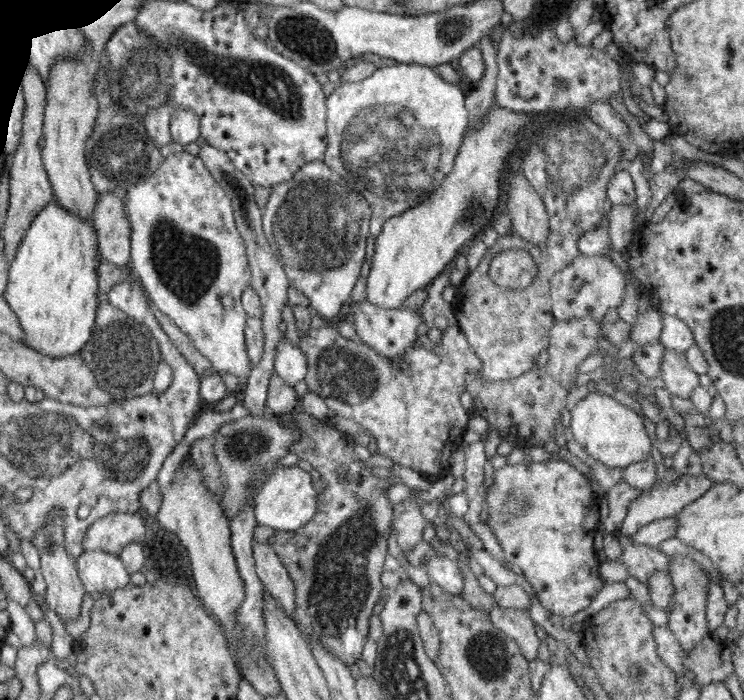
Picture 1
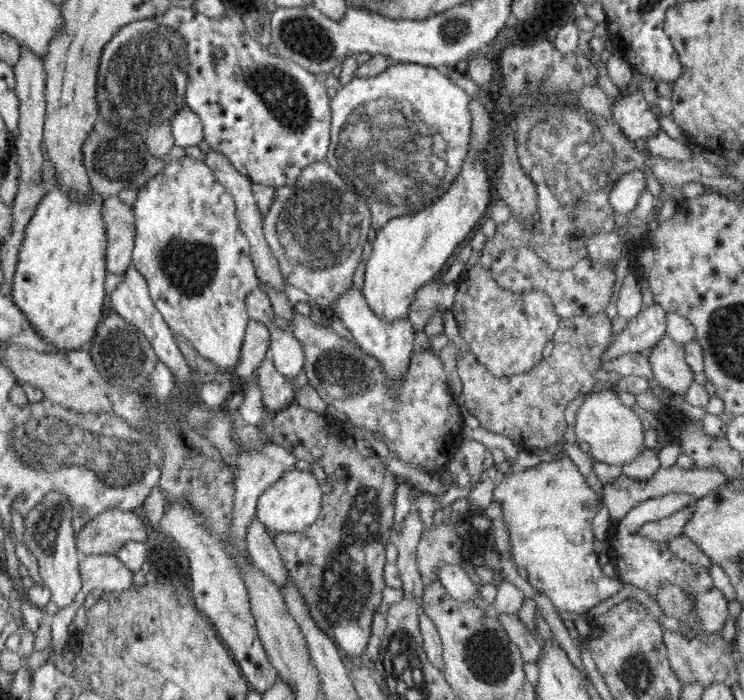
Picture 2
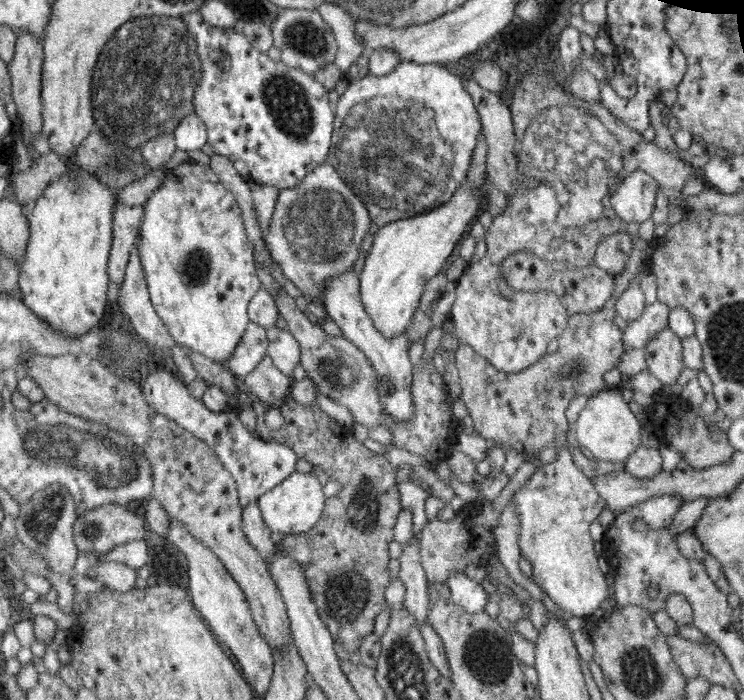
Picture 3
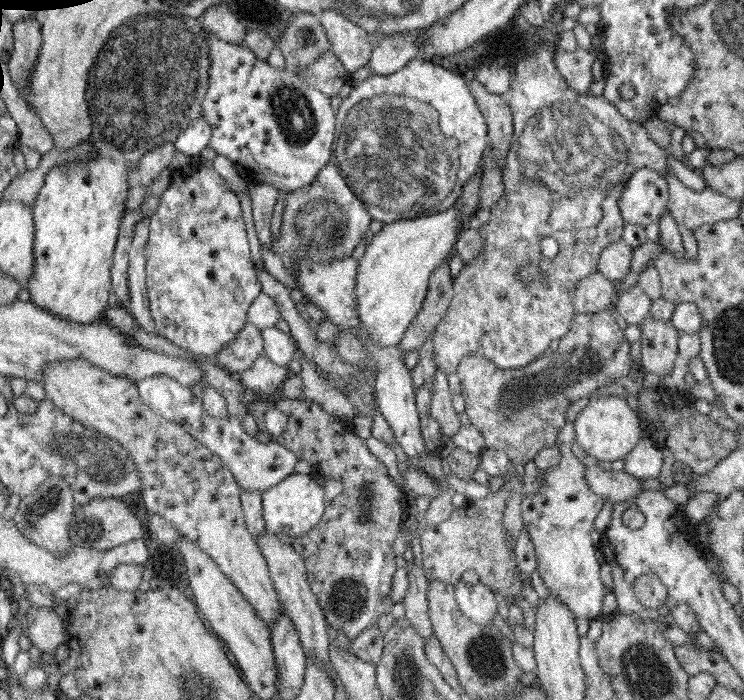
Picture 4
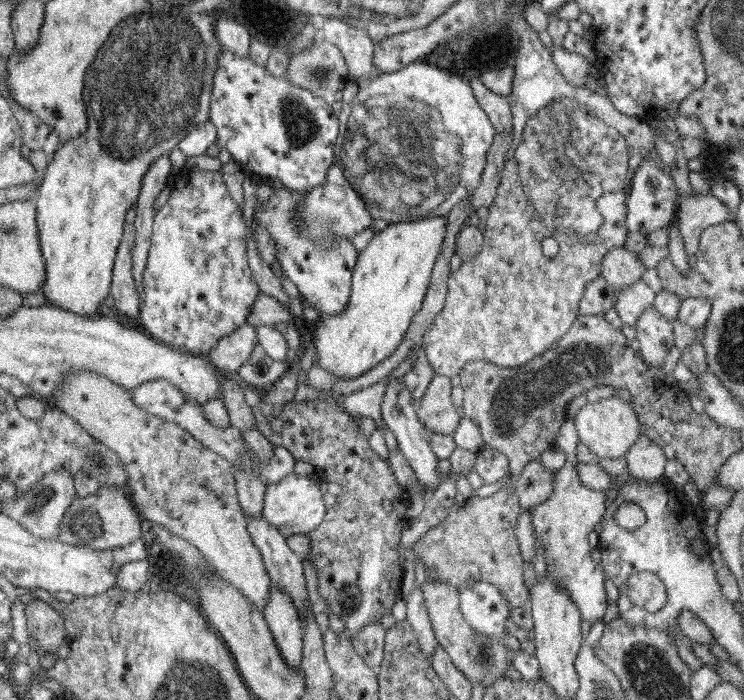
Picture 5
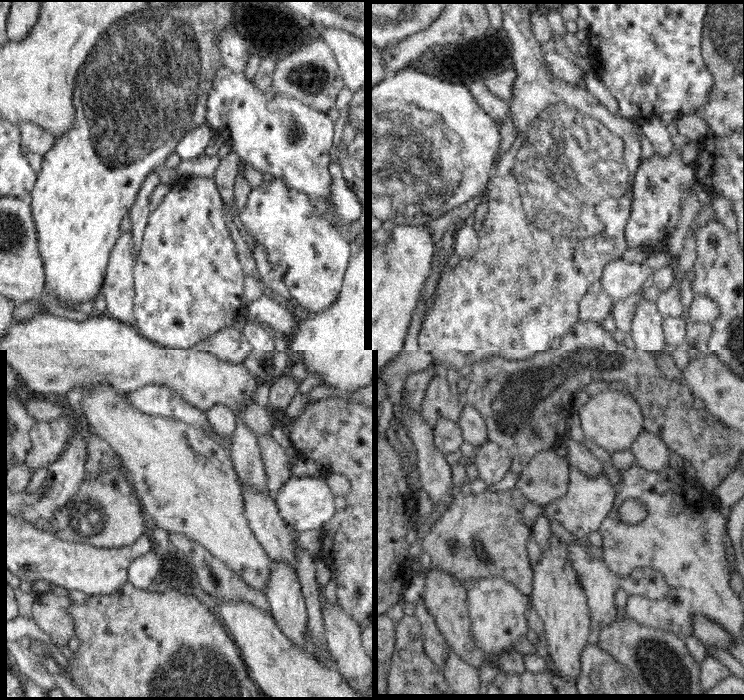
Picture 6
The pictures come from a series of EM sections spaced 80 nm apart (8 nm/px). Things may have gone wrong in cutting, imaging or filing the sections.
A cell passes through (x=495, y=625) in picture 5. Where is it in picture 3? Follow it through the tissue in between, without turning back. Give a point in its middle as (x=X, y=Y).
(x=472, y=596)

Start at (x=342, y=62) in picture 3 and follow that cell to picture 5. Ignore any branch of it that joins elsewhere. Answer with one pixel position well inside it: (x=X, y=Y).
(x=358, y=48)

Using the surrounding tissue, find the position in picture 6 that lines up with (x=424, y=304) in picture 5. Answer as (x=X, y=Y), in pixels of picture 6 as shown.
(x=422, y=308)

